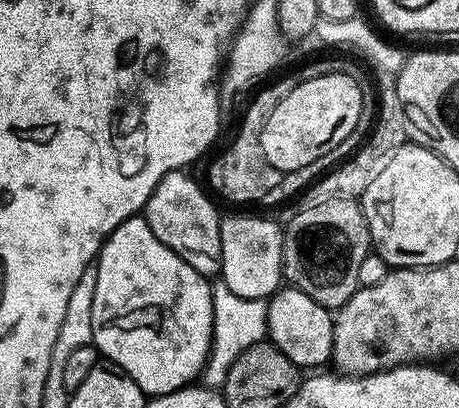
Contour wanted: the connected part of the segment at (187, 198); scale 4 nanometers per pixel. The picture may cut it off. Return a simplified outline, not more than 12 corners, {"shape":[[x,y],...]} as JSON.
{"shape":[[183,170],[158,181],[142,215],[206,277],[220,274],[221,212]]}

